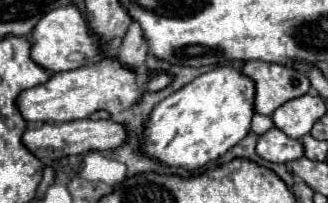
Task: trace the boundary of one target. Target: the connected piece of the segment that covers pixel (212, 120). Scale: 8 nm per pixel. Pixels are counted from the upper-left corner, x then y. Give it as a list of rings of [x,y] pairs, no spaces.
[[[217,67],[203,73],[153,107],[139,137],[139,151],[165,167],[197,171],[205,163],[225,155],[249,133],[255,113],[253,97],[255,83],[239,75],[239,69]]]

